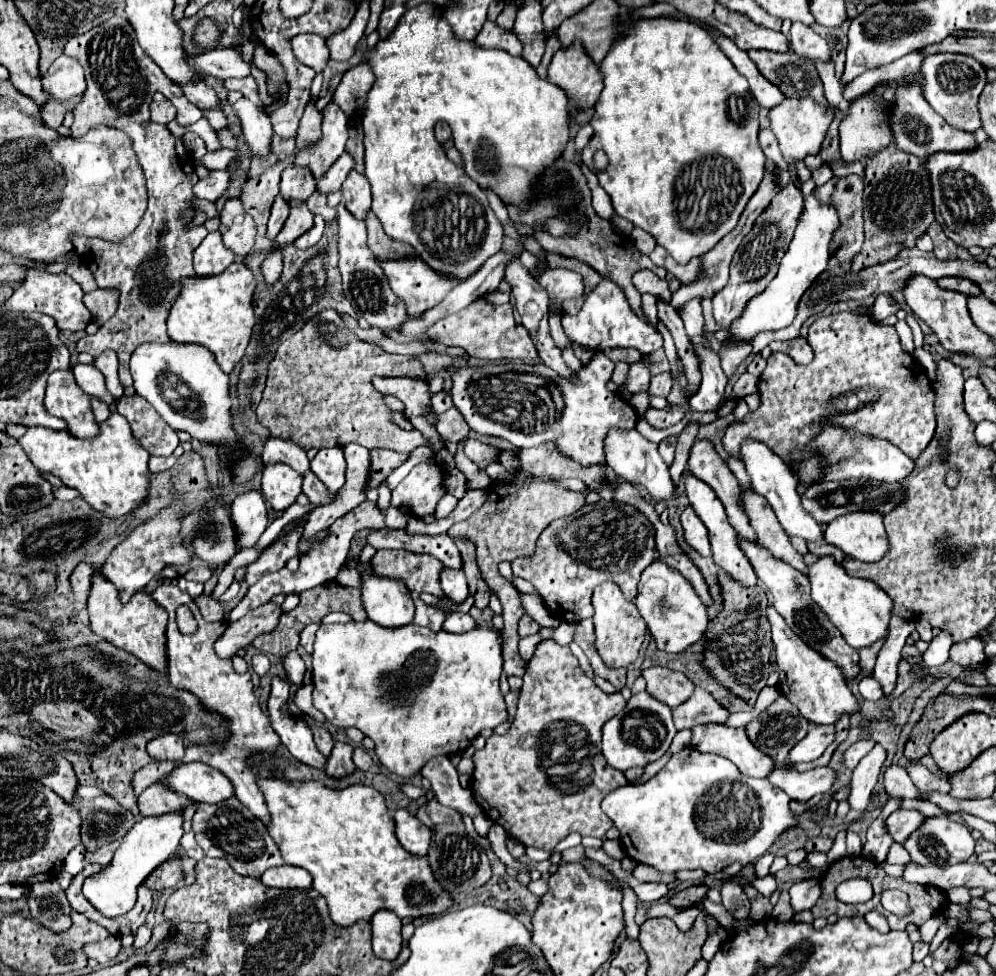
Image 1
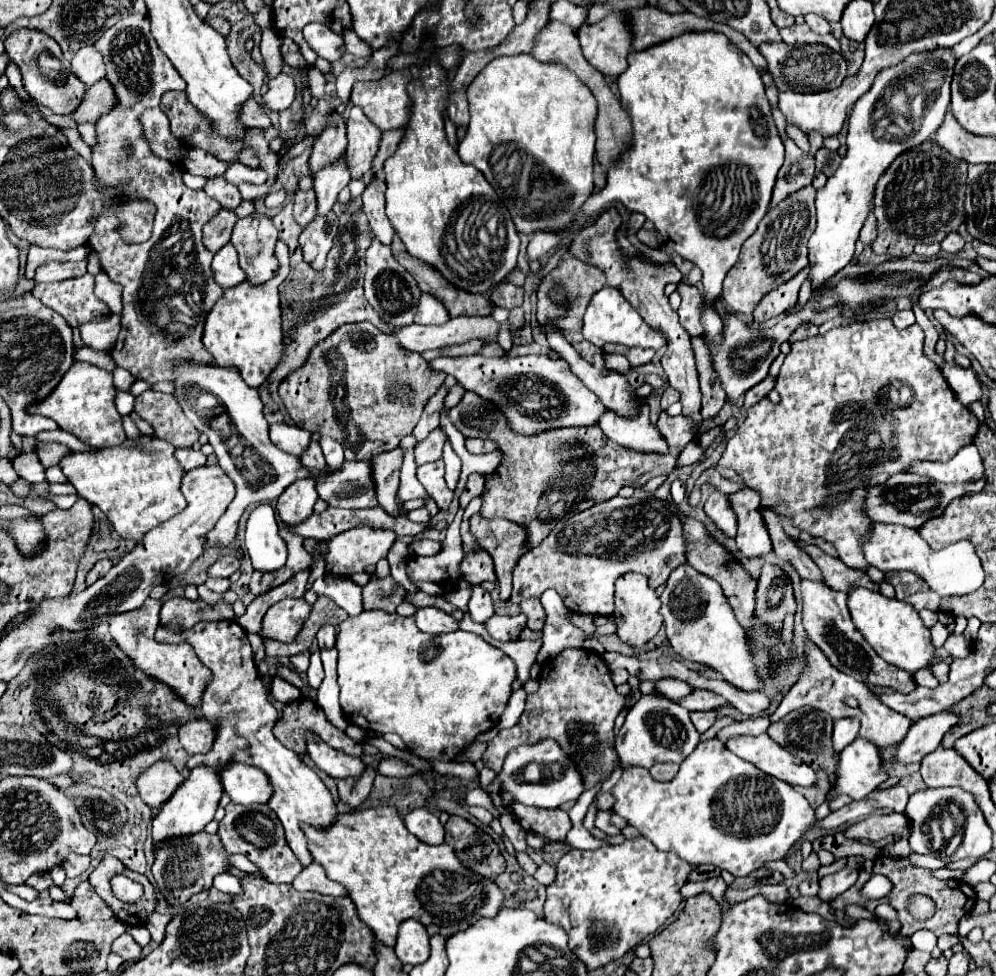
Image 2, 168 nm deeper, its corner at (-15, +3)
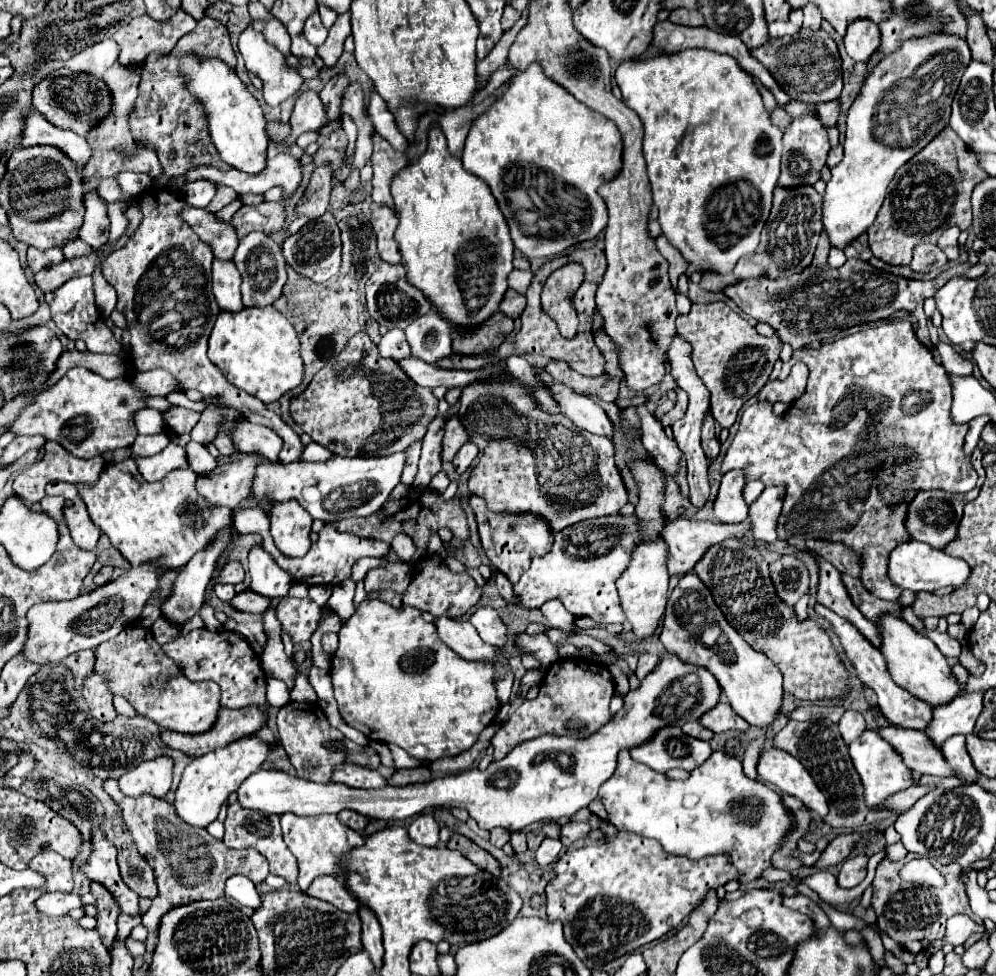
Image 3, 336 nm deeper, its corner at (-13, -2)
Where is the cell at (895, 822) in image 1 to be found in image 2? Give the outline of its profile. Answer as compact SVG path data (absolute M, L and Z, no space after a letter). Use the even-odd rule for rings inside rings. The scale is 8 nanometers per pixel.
M873 813L867 819L851 825L845 835L851 839L865 839L877 843L885 837L903 837L909 839L911 821L905 813Z

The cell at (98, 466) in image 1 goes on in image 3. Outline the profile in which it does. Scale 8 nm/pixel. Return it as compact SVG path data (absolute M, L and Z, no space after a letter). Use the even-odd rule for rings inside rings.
M107 464L95 486L77 484L93 524L109 536L111 544L131 566L157 564L177 570L189 564L195 552L205 548L221 528L231 526L229 508L209 508L195 490L197 474L191 470L169 472L161 482L145 482L129 474L127 464Z

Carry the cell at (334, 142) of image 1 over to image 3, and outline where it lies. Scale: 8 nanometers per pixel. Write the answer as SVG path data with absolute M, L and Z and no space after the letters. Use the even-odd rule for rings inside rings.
M379 134L373 138L375 150L371 156L373 162L373 202L377 206L385 204L393 208L393 198L391 198L391 180L399 172L399 168L409 166L411 160L407 158L405 152L397 152L391 148L389 142L385 142Z

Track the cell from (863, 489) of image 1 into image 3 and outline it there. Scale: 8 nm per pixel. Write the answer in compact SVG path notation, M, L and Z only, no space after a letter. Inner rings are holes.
M975 488L969 494L947 494L943 490L929 490L929 492L919 492L915 496L915 500L909 504L909 512L907 512L907 530L911 532L913 540L925 542L937 550L943 550L945 544L949 544L949 540L957 538L957 528L963 516L963 506L973 500L979 494L979 490Z

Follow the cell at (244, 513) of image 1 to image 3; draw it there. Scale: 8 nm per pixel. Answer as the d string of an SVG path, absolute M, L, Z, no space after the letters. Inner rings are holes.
M261 546L253 548L249 554L249 574L251 574L249 588L271 600L287 596L293 582L289 572L283 572Z

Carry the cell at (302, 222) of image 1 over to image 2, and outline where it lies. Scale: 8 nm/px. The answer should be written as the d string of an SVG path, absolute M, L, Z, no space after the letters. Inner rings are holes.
M339 159L337 163L321 169L313 175L315 179L315 195L317 195L317 215L327 215L331 207L337 201L337 195L343 187L347 187L351 175L345 167L345 159Z

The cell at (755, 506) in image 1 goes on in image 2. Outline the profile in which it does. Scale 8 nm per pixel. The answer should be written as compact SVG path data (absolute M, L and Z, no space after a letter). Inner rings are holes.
M797 539L795 543L815 561L815 565L821 569L823 581L825 581L831 589L835 589L835 591L845 591L845 593L847 593L849 587L859 585L859 587L867 587L867 589L879 591L879 585L873 583L873 581L867 577L867 573L855 571L853 567L847 567L841 559L835 559L835 557L823 553L819 547L809 545L809 543L801 541L801 539Z

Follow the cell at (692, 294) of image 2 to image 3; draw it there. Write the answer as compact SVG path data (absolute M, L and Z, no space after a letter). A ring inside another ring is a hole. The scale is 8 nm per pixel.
M725 302L693 304L687 316L677 318L677 334L691 344L695 370L711 392L713 418L721 424L721 428L731 428L741 406L765 386L773 364L779 360L777 354L783 344L777 336L757 336L753 326L735 314Z

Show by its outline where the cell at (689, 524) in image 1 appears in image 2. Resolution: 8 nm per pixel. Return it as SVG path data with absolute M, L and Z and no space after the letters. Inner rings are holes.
M715 491L707 501L705 501L705 515L727 535L727 537L735 537L737 531L737 517L731 511L729 503L727 503L727 495Z

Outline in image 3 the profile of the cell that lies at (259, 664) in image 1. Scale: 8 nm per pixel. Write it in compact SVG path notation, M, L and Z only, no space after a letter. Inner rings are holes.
M305 674L295 676L293 688L291 688L291 700L293 702L317 702L317 694Z

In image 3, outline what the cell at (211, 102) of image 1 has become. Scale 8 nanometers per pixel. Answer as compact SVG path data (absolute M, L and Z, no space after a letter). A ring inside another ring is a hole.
M269 122L269 124L267 124L267 134L271 136L271 140L275 140L275 142L283 142L283 140L287 140L289 134L291 134L291 124Z

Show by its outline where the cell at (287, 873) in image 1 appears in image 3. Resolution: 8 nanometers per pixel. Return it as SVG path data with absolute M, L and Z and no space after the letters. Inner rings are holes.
M333 876L317 878L311 884L311 888L307 890L307 894L313 898L319 898L319 900L325 900L325 902L329 902L329 904L333 904L339 910L349 912L349 914L355 914L359 908L357 898L351 896L351 892L345 888L345 882L339 878L333 878Z

